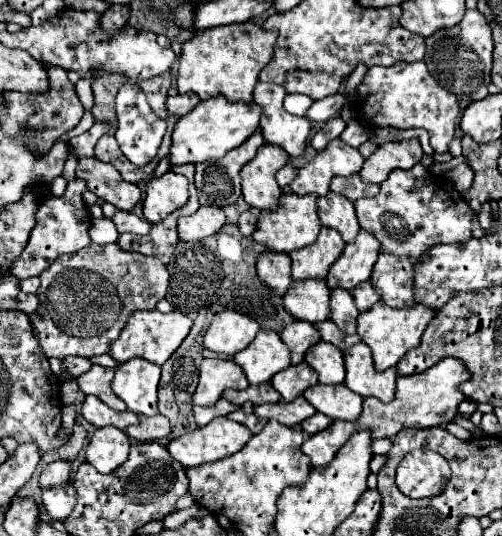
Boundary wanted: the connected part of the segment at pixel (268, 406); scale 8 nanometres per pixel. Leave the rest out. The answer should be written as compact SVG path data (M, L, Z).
M300 397L300 399L294 399L292 403L278 401L278 403L262 403L262 405L256 405L254 407L254 413L258 417L264 417L264 419L276 419L278 423L288 425L288 427L296 427L304 419L312 417L316 413L316 409L310 407L310 403L304 397Z

